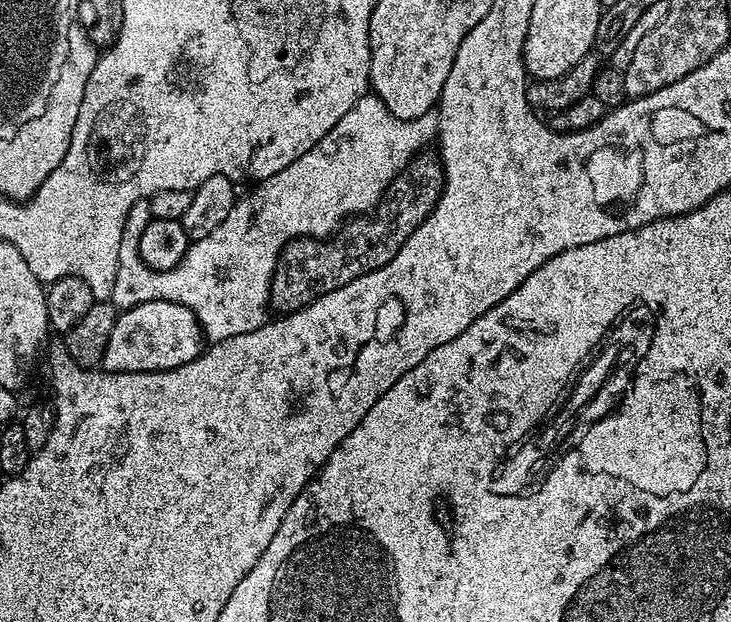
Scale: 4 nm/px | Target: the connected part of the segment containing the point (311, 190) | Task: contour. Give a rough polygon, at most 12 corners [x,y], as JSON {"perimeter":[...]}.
{"perimeter":[[375,94],[239,197],[178,266],[138,254],[111,303],[186,306],[208,342],[258,330],[285,244],[375,209],[438,120]]}

